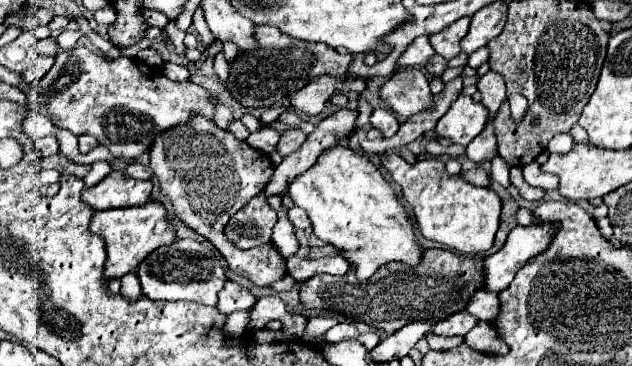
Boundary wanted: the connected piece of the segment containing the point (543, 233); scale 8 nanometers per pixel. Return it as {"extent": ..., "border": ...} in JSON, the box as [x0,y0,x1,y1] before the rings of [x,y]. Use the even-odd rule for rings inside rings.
{"extent":[484,225,556,293],"border":[[[530,225],[514,227],[504,243],[504,247],[484,259],[484,289],[500,293],[510,285],[516,271],[534,255],[542,253],[552,237],[556,227],[552,225]]]}

